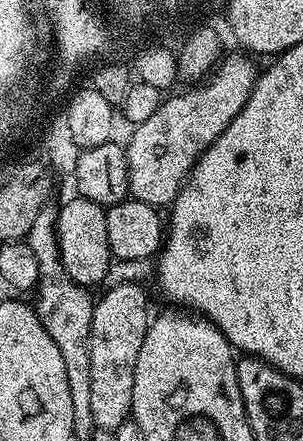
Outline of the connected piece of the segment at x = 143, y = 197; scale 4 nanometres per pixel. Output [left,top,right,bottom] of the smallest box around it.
[125,57,257,208]

